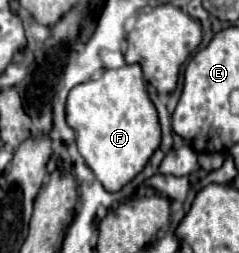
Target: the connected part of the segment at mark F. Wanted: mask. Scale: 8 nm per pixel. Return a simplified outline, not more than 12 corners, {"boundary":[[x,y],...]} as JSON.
{"boundary":[[139,64],[75,86],[67,122],[109,192],[161,144]]}

